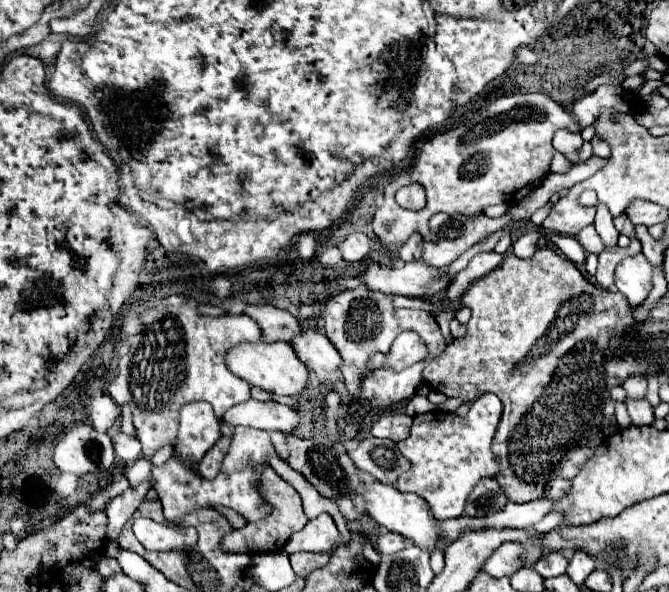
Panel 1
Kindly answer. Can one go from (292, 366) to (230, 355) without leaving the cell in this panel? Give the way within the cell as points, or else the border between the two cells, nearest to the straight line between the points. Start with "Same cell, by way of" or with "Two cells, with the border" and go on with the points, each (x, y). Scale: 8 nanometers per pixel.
Same cell, by way of (261, 360)

